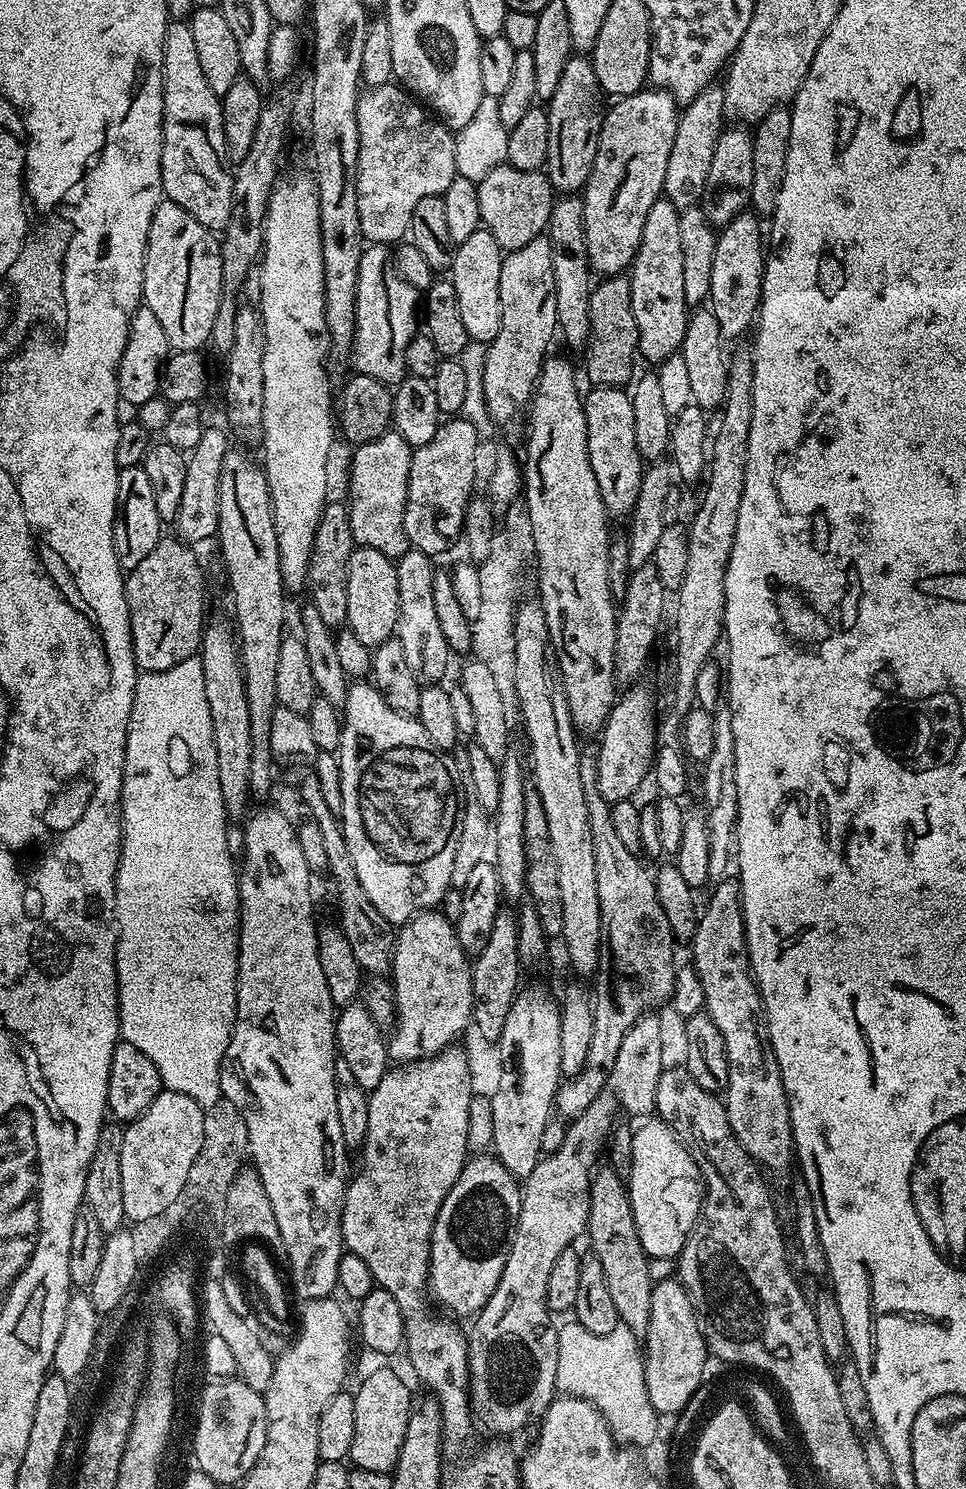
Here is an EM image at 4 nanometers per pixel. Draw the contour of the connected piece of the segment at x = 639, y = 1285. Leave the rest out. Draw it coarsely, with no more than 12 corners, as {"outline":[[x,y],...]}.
{"outline":[[592,1173],[586,1240],[620,1322],[647,1336],[654,1283],[626,1181]]}

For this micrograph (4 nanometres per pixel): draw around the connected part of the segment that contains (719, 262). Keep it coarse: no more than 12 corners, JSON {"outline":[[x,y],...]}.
{"outline":[[759,215],[719,229],[710,307],[725,341],[753,327],[764,281]]}

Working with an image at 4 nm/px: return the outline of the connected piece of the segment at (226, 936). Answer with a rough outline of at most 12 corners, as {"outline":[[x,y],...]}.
{"outline":[[199,655],[136,678],[120,1034],[221,1103],[240,882]]}

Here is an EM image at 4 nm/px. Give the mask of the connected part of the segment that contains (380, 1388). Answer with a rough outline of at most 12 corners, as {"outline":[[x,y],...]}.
{"outline":[[392,1368],[354,1395],[351,1463],[392,1472],[414,1395]]}

